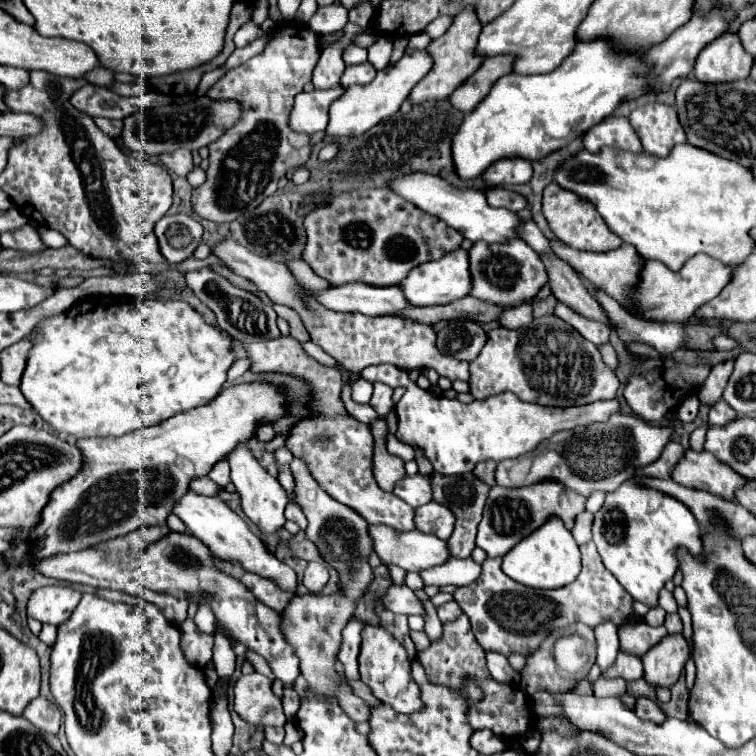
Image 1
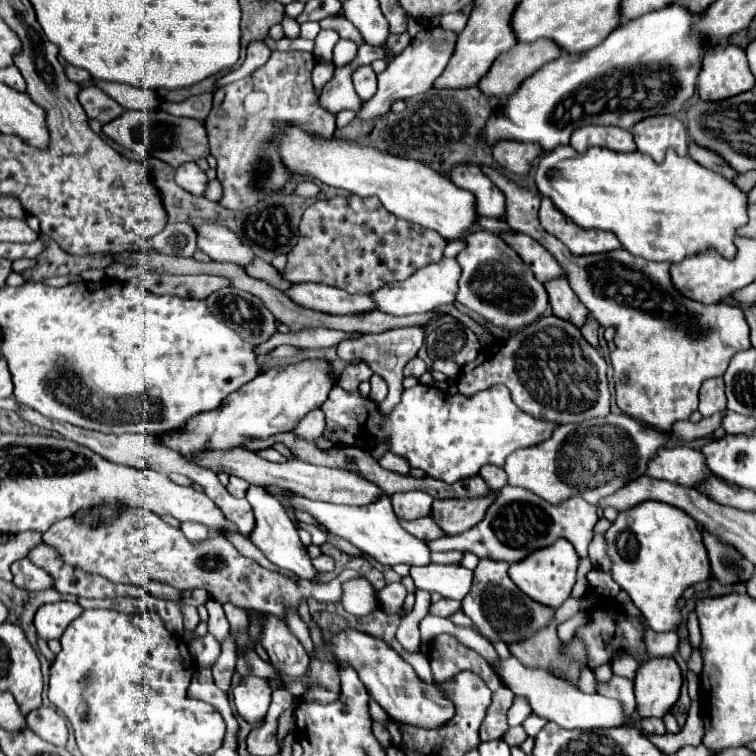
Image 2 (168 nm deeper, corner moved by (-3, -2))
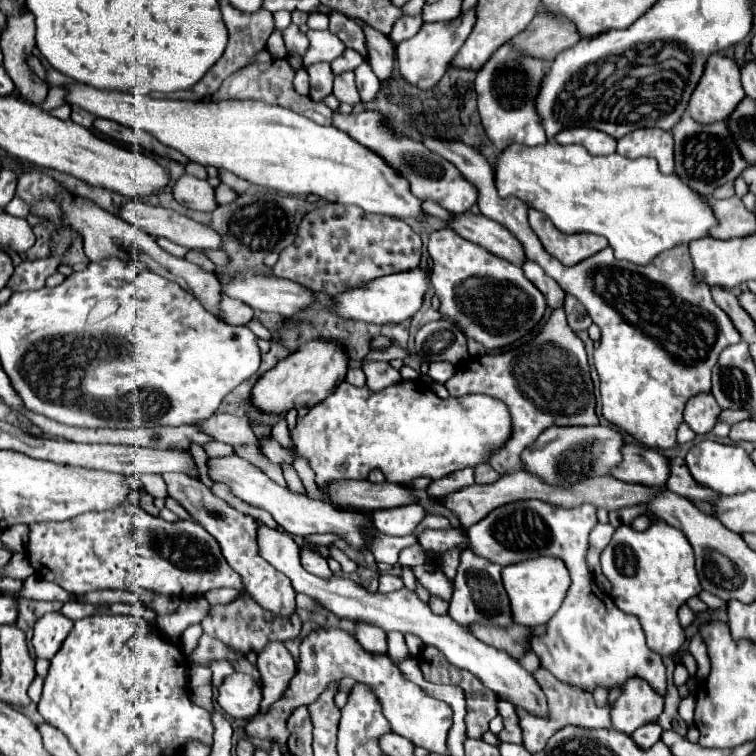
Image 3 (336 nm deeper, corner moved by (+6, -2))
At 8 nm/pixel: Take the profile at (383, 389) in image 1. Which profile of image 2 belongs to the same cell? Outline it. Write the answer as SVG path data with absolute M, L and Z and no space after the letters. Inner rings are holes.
M373 374L371 376L371 396L369 396L375 404L379 404L379 402L383 402L385 398L387 398L387 384L385 384L385 380L381 378L381 376L377 376L377 374Z

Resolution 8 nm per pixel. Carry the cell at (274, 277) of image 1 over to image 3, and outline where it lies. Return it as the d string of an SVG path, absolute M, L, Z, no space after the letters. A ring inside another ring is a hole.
M128 200L124 206L118 208L116 216L122 218L124 222L130 222L138 230L142 230L154 238L170 238L172 242L186 246L190 250L204 250L204 248L218 248L220 246L220 238L218 238L218 234L214 234L214 230L210 230L208 226L204 226L200 222L190 220L188 216L184 216L176 210L168 210L162 206L150 206L140 200Z

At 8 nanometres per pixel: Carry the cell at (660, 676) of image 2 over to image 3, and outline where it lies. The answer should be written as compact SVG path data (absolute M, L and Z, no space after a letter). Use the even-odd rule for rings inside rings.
M630 680L610 710L610 728L632 736L632 732L648 722L654 722L664 710L664 698L654 696L642 680Z

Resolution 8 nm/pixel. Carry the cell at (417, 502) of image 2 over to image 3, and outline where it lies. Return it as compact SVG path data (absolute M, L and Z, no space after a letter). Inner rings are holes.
M400 506L398 510L374 510L372 522L384 534L406 536L414 532L424 514L422 506Z

